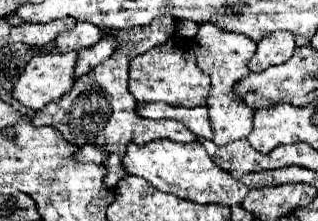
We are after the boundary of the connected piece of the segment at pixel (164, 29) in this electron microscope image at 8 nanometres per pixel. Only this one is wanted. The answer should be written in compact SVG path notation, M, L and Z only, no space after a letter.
M164 16L156 18L148 26L134 26L128 30L116 30L118 36L118 48L114 54L100 66L92 68L86 76L80 76L70 90L70 94L62 96L54 104L48 104L42 112L36 112L31 123L34 126L52 126L62 132L62 136L74 144L74 146L84 146L84 144L94 144L100 146L106 152L104 168L104 184L106 188L114 188L120 178L124 178L128 172L122 164L122 156L126 152L126 146L130 142L136 144L148 144L156 138L168 138L180 144L194 142L196 136L178 120L150 120L142 118L136 112L136 100L128 92L128 64L134 56L148 52L150 48L164 44L176 30L176 18Z

